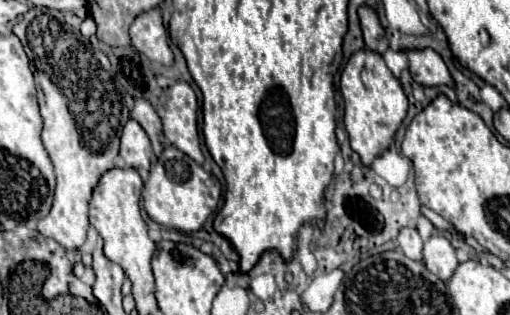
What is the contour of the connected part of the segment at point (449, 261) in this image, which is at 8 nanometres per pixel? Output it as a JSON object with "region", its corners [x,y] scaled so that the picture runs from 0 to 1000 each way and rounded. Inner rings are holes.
{"region":[[[855,746],[831,771],[831,841],[867,892],[878,892],[886,879],[898,848],[898,822],[878,752]]]}

